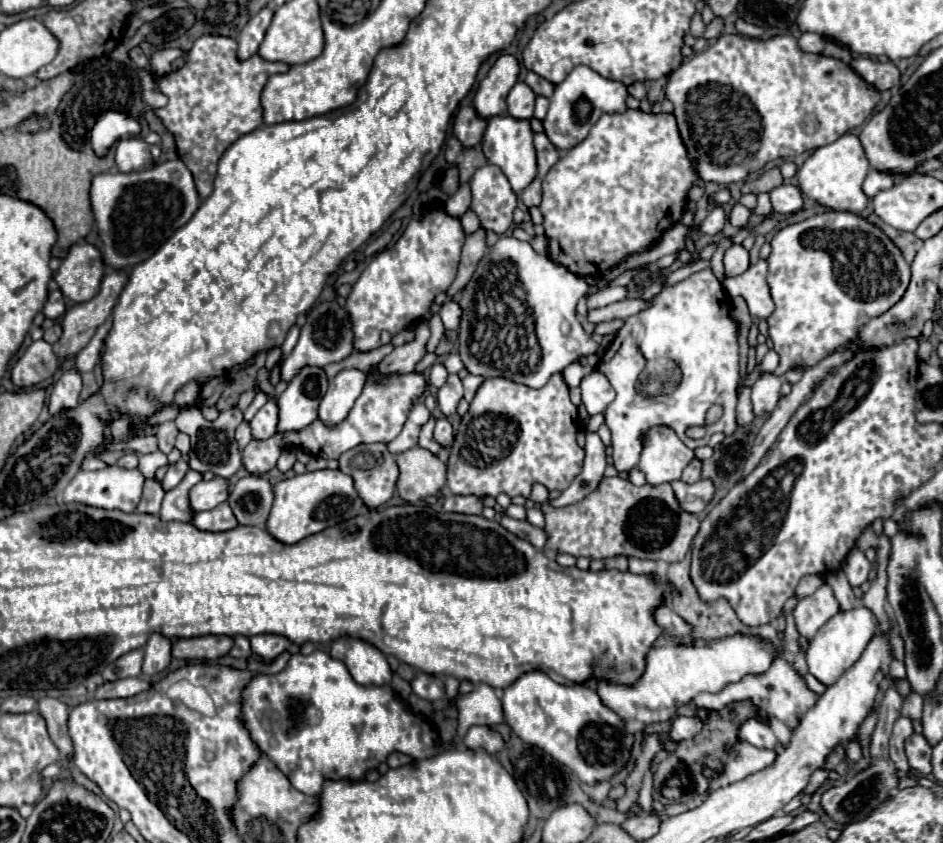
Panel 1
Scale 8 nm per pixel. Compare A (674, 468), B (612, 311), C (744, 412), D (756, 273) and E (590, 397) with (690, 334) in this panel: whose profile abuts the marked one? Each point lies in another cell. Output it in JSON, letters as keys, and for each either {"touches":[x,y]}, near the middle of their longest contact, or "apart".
{"A":{"touches":[667,427]},"B":{"touches":[639,310]},"C":{"touches":[735,409]},"D":{"touches":[725,290]},"E":{"touches":[611,387]}}

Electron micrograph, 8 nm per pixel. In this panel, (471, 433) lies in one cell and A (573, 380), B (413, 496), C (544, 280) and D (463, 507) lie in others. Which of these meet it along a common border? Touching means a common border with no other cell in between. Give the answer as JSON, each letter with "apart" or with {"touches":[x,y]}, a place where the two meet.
{"A":{"touches":[565,380]},"B":{"touches":[446,474]},"C":{"touches":[523,383]},"D":{"touches":[465,495]}}

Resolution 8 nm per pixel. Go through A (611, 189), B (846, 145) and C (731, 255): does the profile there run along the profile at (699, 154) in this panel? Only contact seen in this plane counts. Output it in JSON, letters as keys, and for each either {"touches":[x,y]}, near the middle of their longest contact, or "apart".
{"A":{"touches":[685,147]},"B":{"touches":[831,142]},"C":"apart"}

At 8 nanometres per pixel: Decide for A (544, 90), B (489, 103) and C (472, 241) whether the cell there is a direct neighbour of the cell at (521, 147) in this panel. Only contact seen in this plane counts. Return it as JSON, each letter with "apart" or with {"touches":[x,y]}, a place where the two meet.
{"A":"apart","B":{"touches":[496,115]},"C":"apart"}

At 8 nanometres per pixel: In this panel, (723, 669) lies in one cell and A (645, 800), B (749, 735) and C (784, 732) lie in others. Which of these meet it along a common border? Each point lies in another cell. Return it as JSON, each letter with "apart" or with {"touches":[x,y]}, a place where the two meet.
{"A":"apart","B":"apart","C":"apart"}

